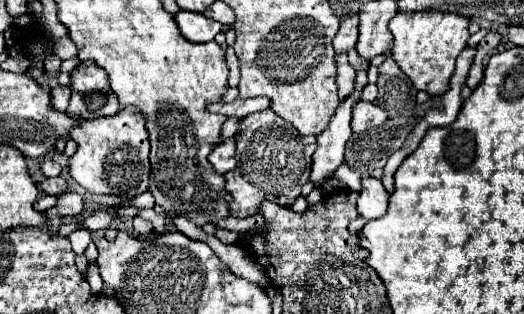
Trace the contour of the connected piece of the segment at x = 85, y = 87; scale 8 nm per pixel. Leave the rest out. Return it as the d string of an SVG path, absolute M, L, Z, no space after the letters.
M81 62L71 72L71 100L69 100L69 114L81 116L83 120L93 120L101 116L113 116L119 110L117 96L113 96L113 90L109 88L109 78L105 76L103 68L97 68L93 62Z

